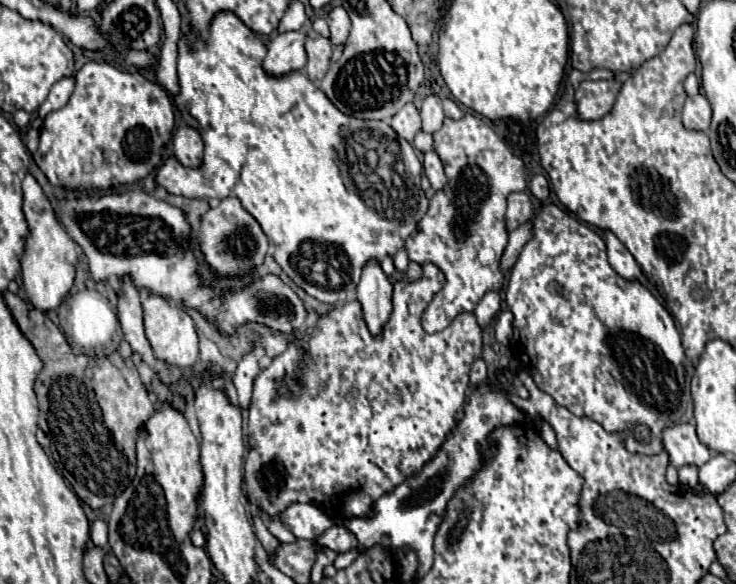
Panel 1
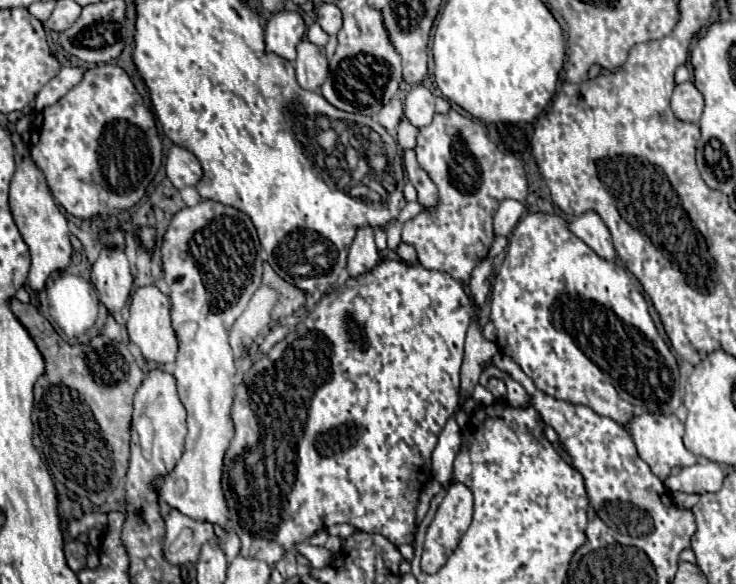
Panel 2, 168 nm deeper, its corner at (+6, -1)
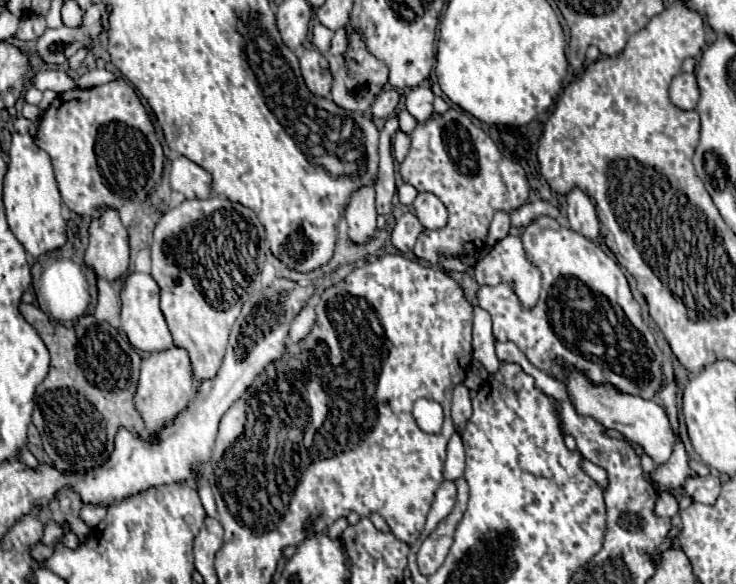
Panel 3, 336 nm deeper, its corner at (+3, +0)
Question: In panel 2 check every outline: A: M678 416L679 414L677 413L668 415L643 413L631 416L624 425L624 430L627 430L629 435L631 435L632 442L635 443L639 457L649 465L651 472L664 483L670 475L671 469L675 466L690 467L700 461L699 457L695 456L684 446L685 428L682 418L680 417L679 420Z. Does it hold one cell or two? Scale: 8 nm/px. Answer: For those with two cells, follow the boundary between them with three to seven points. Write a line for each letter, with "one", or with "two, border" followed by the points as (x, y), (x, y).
A: one

